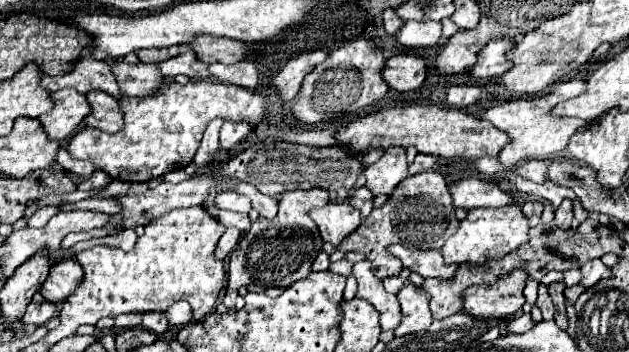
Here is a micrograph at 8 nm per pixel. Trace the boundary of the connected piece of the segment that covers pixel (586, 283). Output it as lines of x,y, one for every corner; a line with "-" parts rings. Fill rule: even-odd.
590,260
590,262
586,262
586,264
580,268
580,272
582,272
580,286
584,286
584,288
590,288
590,286
598,284
600,280
610,278
610,274
612,274
612,270
610,270
608,266
604,266
602,260

